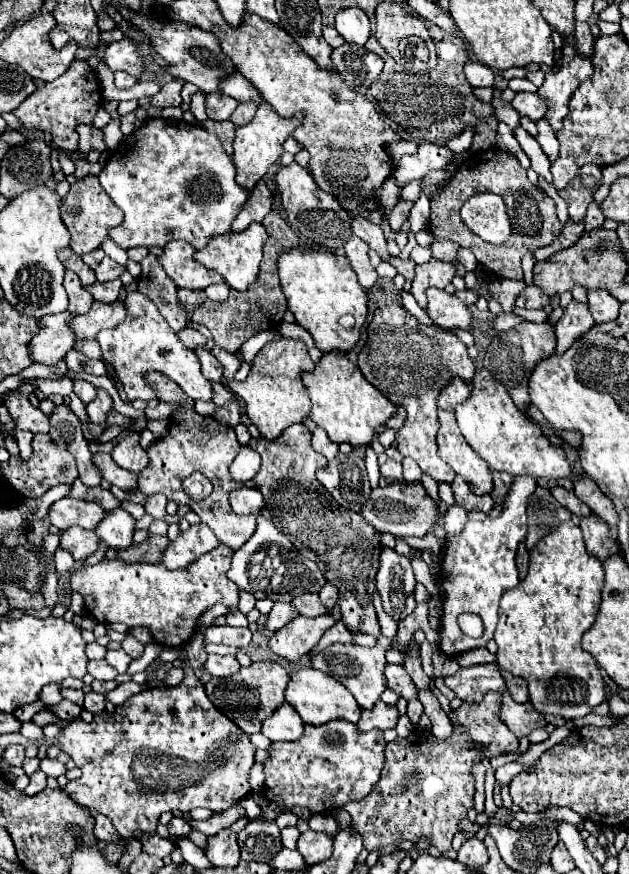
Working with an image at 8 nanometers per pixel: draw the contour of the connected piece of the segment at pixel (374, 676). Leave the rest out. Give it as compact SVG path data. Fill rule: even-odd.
M385 636L377 638L377 644L373 648L365 648L365 646L355 646L355 644L333 644L331 648L327 648L327 652L321 654L313 654L311 656L311 664L317 670L323 670L327 674L331 674L335 680L339 680L357 700L357 704L361 708L373 708L375 702L379 700L379 696L383 694L383 690L387 688L387 680L385 680L385 654L391 646L391 640L387 640Z

